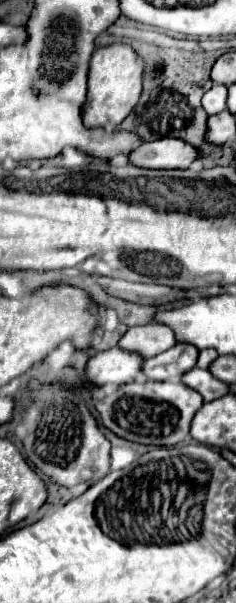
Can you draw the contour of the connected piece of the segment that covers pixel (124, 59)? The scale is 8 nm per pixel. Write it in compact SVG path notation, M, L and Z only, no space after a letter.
M110 44L104 48L96 48L90 74L88 74L88 100L82 108L84 124L88 128L94 126L118 126L138 104L138 96L142 94L142 58L130 44Z

